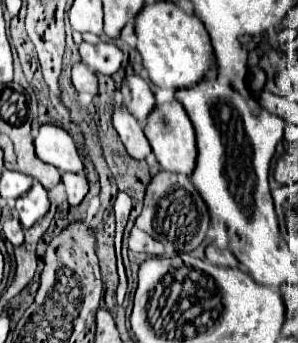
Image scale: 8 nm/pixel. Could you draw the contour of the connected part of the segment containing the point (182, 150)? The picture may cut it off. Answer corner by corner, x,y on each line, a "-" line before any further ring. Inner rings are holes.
174,101
174,103
156,105
156,109
148,115
144,133
150,141
150,147
152,147
154,155
158,157
158,163
162,169
182,173
182,175
192,175
192,171
196,167
198,149
196,149
196,139
194,139
194,127
192,127
190,117
188,117
186,109
182,107
182,103

